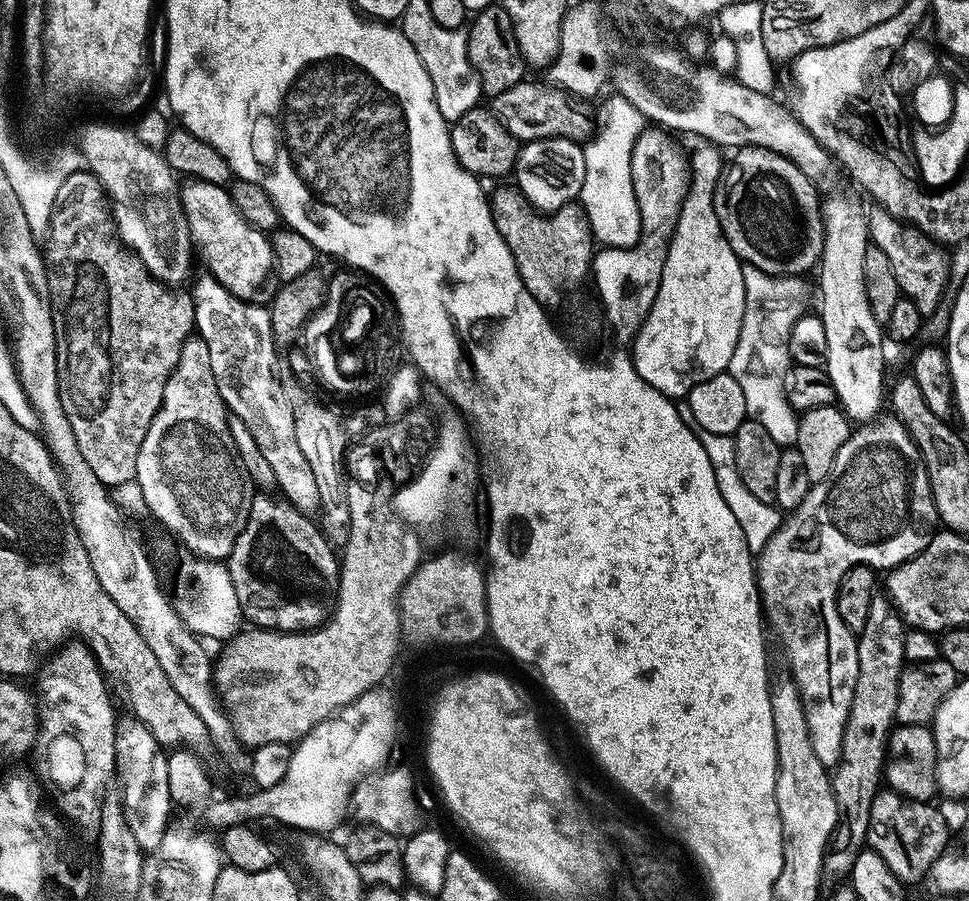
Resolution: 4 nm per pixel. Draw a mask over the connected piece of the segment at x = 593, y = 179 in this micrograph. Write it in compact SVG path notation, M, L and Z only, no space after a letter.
M612 94L612 97L609 98L606 112L608 117L604 120L604 126L601 130L599 127L595 136L583 145L586 158L586 178L578 200L588 217L588 225L592 227L593 237L599 243L601 240L601 245L610 248L633 248L636 245L636 239L640 236L640 211L636 205L632 185L632 151L637 138L644 132L646 121L643 114L625 96L619 94Z

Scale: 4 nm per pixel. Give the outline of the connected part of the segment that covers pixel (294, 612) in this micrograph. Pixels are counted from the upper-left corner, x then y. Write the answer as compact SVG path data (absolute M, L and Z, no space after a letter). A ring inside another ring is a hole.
M272 494L253 495L248 521L234 542L226 565L233 579L243 619L258 628L282 633L310 632L328 623L336 606L340 586L341 561L324 537L321 525L311 515L299 512L292 504Z

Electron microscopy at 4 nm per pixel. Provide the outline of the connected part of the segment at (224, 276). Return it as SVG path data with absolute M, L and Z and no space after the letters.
M197 178L189 179L180 189L188 232L198 253L198 260L205 264L207 275L213 276L230 294L249 304L267 305L274 295L274 257L271 239L260 232L238 210L227 187L211 184Z

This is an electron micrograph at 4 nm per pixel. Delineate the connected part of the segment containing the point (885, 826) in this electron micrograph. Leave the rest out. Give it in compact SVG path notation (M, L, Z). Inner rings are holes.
M891 790L877 792L870 806L867 847L881 856L901 882L927 877L936 860L949 847L948 824L936 806L932 802L907 800L905 796L899 796Z

